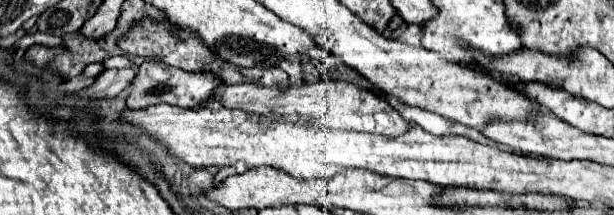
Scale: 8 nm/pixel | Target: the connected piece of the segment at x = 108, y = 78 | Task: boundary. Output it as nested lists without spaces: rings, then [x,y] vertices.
[[[108,69],[96,79],[96,83],[92,87],[82,89],[80,95],[92,97],[92,99],[116,97],[118,93],[122,93],[132,83],[134,75],[136,75],[134,69]]]

